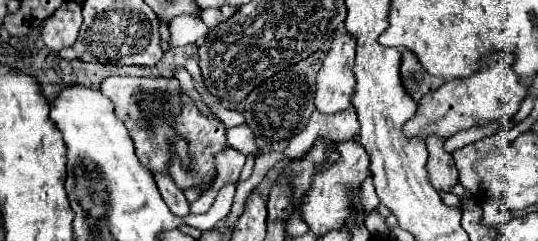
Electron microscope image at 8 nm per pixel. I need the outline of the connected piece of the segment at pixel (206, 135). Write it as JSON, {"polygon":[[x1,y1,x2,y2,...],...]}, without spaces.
{"polygon":[[182,90,182,100,184,100,184,110,182,110,182,114,176,118,176,130,178,130,178,134,180,134,182,138,186,138,188,144,190,144,192,172,186,172,186,170,178,164,178,160,174,160,174,162,170,164,170,176,172,176,172,180,178,184,178,188,186,190,186,188,192,188,192,186,210,182,212,176,216,174,214,154,226,146,226,136,224,136,226,126,224,126,222,122,218,122,218,120,212,120,212,118,202,116,202,114,198,112,198,108,194,106,194,102,184,94,184,90]]}

